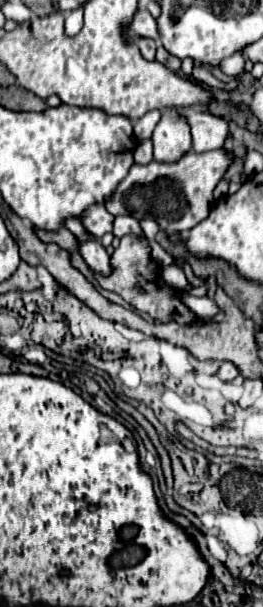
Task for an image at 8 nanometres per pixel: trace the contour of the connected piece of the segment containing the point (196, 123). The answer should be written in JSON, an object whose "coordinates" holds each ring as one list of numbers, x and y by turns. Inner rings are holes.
{"coordinates":[[199,106,187,108,183,114,191,126,193,152,219,150,227,142,227,138,229,138,229,122,227,120,217,118]]}

